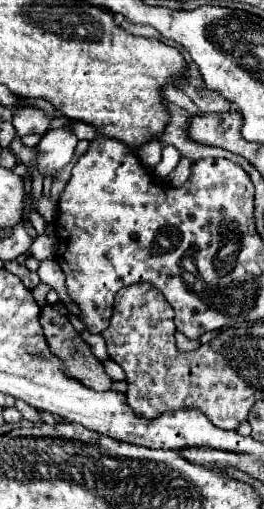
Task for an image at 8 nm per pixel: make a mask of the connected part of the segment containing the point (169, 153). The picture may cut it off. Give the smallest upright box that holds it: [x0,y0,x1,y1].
[155,146,181,178]

